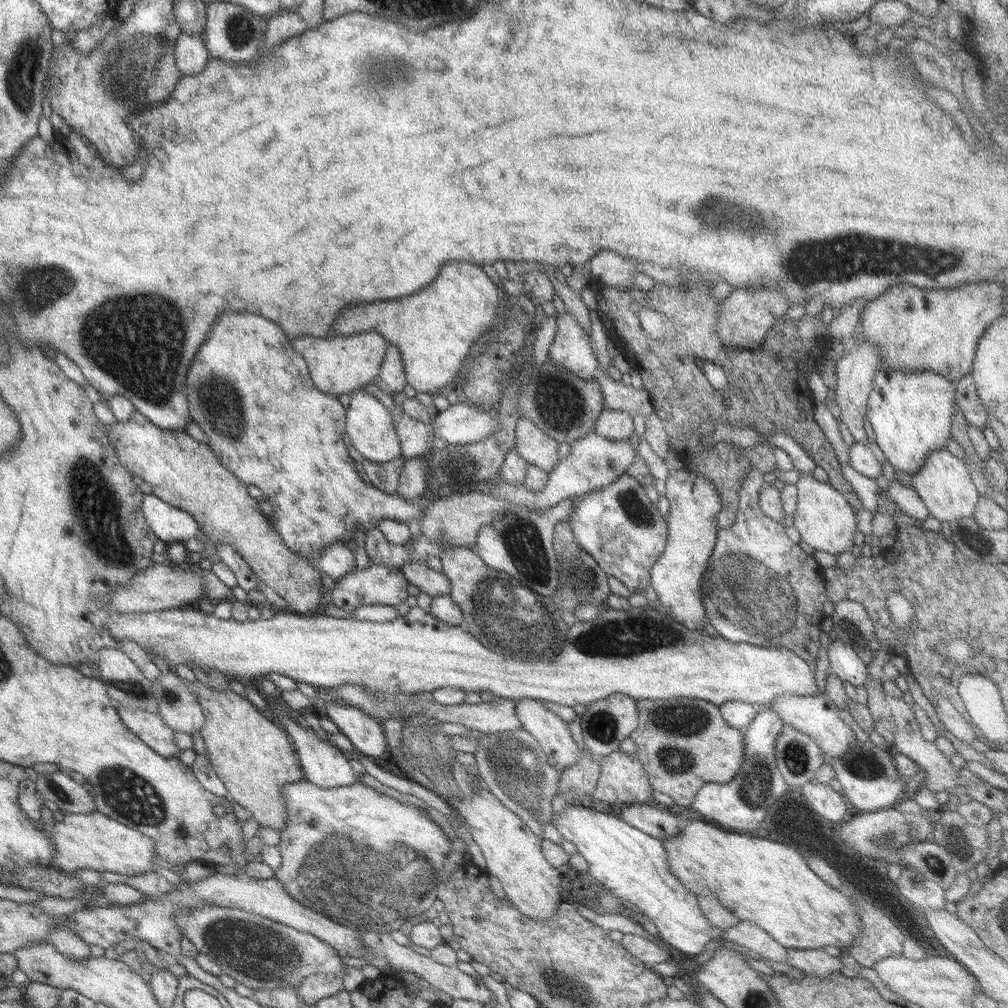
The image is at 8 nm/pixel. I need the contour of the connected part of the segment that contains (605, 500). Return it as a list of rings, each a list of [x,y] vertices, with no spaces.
[[[627,473],[613,483],[573,499],[573,509],[566,516],[572,540],[597,566],[619,580],[629,592],[639,593],[650,586],[649,569],[664,549],[666,520],[651,504],[643,487]]]

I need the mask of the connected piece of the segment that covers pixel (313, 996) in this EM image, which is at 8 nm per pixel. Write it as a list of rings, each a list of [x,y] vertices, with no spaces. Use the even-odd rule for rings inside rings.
[[[315,973],[303,977],[303,980],[296,986],[295,992],[303,1003],[314,1005],[317,1000],[333,996],[342,989],[341,978]]]

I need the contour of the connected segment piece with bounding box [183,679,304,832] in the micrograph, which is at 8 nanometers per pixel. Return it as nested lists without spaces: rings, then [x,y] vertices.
[[[183,679],[183,684],[195,696],[197,704],[203,710],[205,720],[198,732],[205,745],[205,755],[207,755],[205,758],[209,761],[209,765],[211,765],[215,775],[223,783],[227,791],[224,799],[229,802],[236,802],[243,809],[249,811],[259,828],[271,828],[281,832],[284,820],[286,820],[286,811],[284,801],[280,796],[280,786],[304,779],[287,734],[275,726],[275,723],[267,713],[255,709],[255,706],[251,705],[246,697],[241,697],[231,690],[219,691],[219,689],[211,689],[211,687],[207,687],[207,685],[203,685],[201,681],[197,680],[191,682]]]

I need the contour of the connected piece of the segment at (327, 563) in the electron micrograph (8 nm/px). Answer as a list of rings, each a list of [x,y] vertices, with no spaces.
[[[331,544],[327,546],[325,551],[321,551],[321,556],[317,556],[314,560],[317,570],[321,570],[325,576],[329,576],[334,581],[355,567],[353,556],[354,550],[352,546]]]

